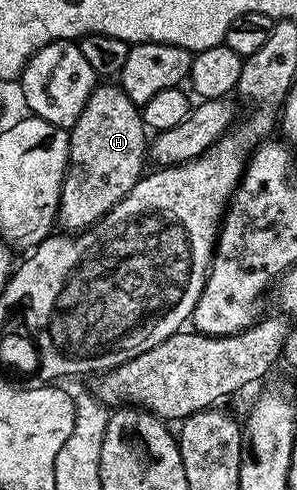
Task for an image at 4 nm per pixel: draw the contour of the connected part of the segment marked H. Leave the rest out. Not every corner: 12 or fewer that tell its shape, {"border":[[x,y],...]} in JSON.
{"border":[[119,84],[68,134],[59,224],[83,231],[140,182],[150,137]]}

